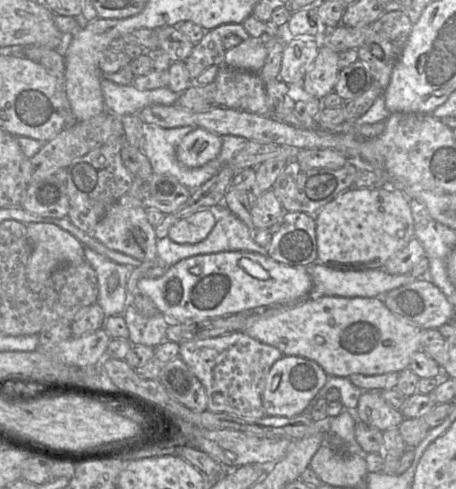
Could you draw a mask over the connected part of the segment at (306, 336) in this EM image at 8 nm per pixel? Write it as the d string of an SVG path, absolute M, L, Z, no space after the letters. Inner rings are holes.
M308 297L289 305L272 306L248 313L244 333L279 349L284 356L300 356L317 362L328 375L377 375L408 368L412 355L421 350L422 328L392 313L376 297Z

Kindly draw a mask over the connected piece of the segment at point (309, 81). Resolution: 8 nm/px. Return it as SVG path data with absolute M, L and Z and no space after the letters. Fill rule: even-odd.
M327 46L319 49L319 53L303 78L303 89L312 98L322 99L333 91L340 68L339 52Z

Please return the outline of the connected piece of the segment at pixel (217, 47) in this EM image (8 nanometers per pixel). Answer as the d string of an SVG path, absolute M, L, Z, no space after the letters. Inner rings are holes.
M229 23L207 30L195 44L191 54L183 61L192 80L212 65L224 65L226 49L223 40L228 35L237 35L242 40L251 38L242 23Z

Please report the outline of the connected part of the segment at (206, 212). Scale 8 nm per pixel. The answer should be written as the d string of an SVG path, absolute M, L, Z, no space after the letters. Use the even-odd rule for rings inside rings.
M215 208L199 210L173 224L167 236L179 244L197 244L207 238L216 221Z

